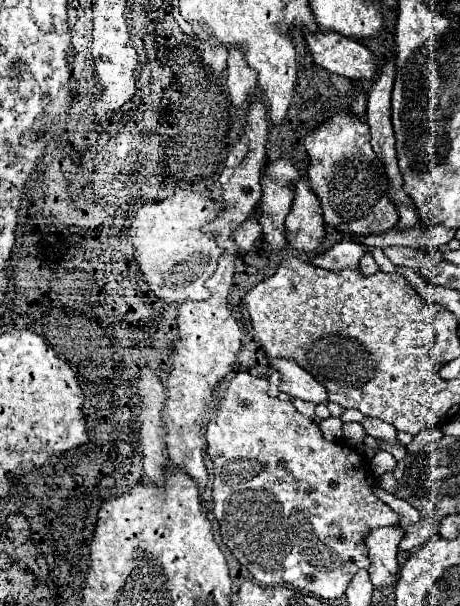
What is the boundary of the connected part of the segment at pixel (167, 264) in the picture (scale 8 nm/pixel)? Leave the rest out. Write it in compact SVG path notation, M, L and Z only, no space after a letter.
M173 192L173 196L167 196L165 200L157 202L145 202L137 210L137 216L133 222L125 222L123 234L127 234L135 246L135 260L145 276L145 282L149 284L151 292L165 302L183 302L185 298L207 298L209 292L205 288L205 280L213 276L217 270L217 258L221 258L223 248L217 246L215 236L211 232L201 232L201 228L217 218L221 214L221 206L197 192Z

